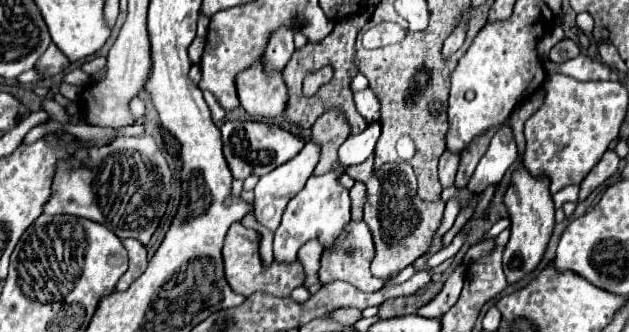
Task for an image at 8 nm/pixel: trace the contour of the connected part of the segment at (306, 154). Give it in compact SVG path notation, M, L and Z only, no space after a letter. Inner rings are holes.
M307 141L303 151L299 151L299 155L295 155L295 159L287 161L283 167L277 167L275 171L271 171L259 179L259 183L255 187L255 217L261 225L269 227L271 231L275 231L279 227L281 215L283 215L287 203L305 187L315 165L319 163L319 155L321 155L321 147L315 141Z

